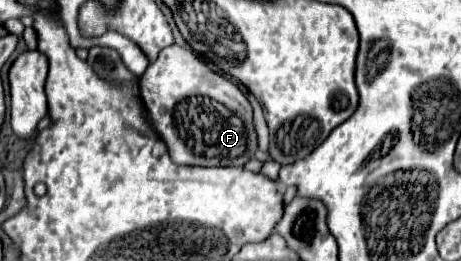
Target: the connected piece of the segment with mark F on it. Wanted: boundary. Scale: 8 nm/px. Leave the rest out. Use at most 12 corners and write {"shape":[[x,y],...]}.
{"shape":[[189,48],[161,50],[143,98],[173,162],[245,166],[253,108]]}

